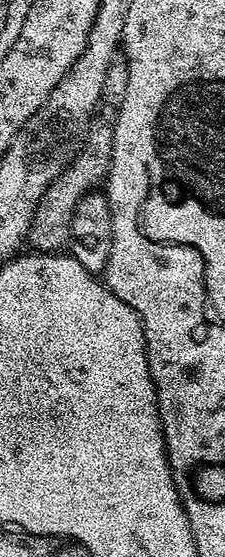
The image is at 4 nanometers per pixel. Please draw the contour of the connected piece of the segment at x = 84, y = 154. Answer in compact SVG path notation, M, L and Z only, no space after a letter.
M100 120L92 121L87 130L85 141L79 151L71 159L68 166L53 179L49 188L45 188L45 196L37 204L37 212L33 216L33 224L29 235L29 246L35 252L59 252L71 241L71 225L73 212L85 195L104 185L111 171L111 149L113 148L114 129Z

